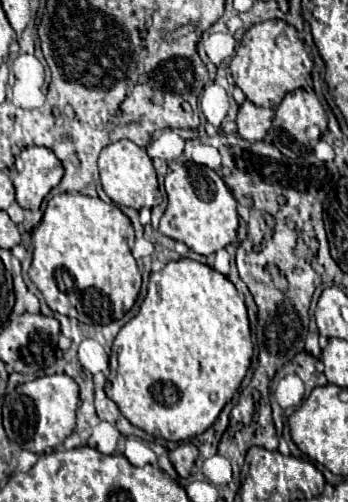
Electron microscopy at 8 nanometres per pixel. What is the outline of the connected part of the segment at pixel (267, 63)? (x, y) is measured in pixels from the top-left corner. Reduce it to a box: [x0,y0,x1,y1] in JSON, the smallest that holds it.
[230,20,312,108]

